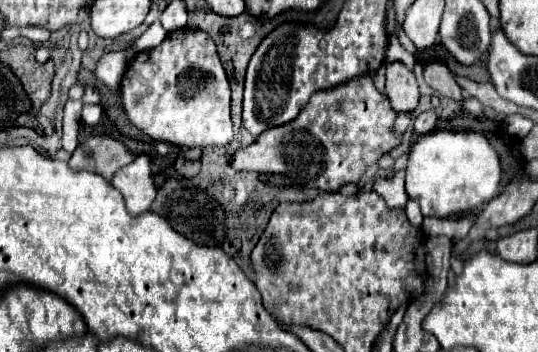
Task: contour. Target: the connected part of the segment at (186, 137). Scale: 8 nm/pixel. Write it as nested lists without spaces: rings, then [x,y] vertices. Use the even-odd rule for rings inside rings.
[[[178,28],[170,32],[158,48],[150,48],[150,52],[140,52],[124,72],[122,102],[128,120],[154,140],[170,142],[176,146],[188,146],[188,148],[226,146],[232,140],[228,78],[220,64],[212,38],[200,28],[198,30]]]

